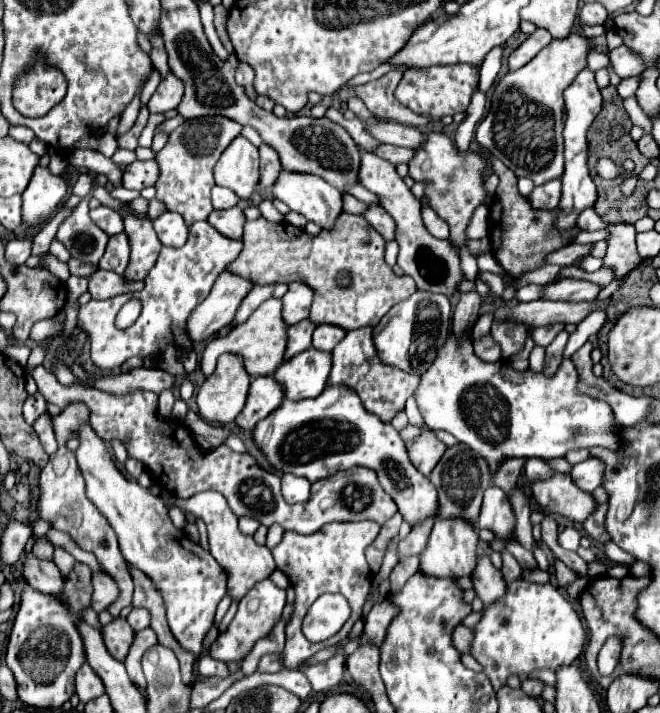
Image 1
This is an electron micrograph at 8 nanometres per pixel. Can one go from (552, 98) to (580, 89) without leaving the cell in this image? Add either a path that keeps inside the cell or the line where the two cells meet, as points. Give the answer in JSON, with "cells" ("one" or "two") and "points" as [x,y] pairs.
{"cells":"two","points":[[562,177],[565,167],[563,130],[565,127],[566,110],[563,94],[576,78],[576,75],[585,68]]}

